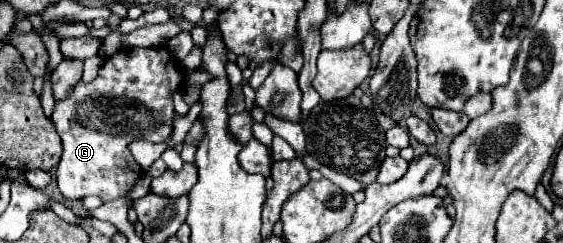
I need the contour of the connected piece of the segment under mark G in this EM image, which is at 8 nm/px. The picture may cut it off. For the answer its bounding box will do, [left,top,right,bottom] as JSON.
[52,48,186,202]

